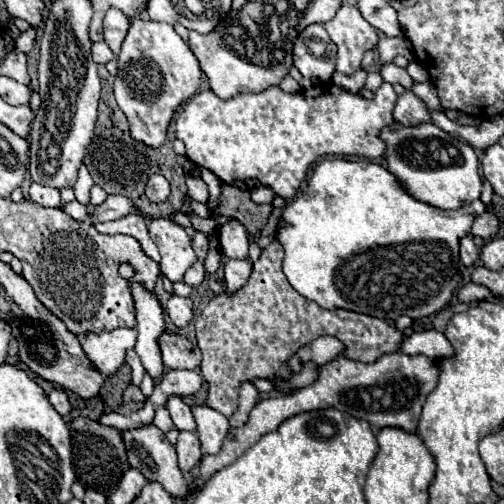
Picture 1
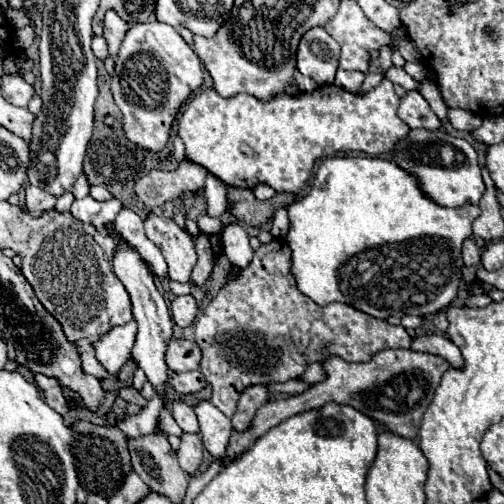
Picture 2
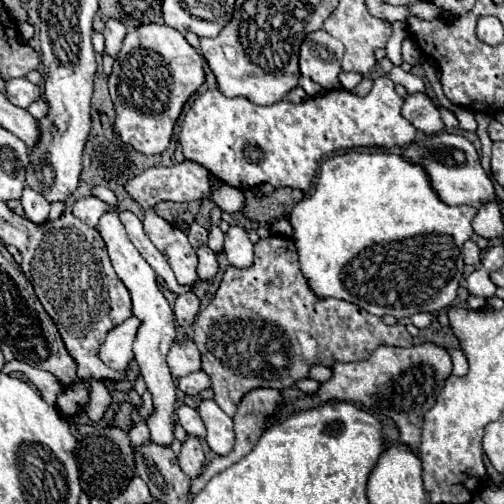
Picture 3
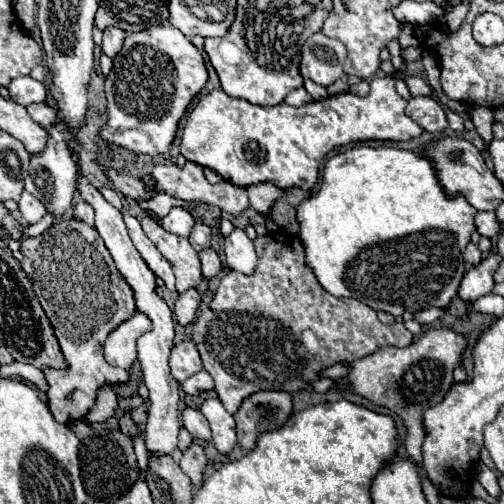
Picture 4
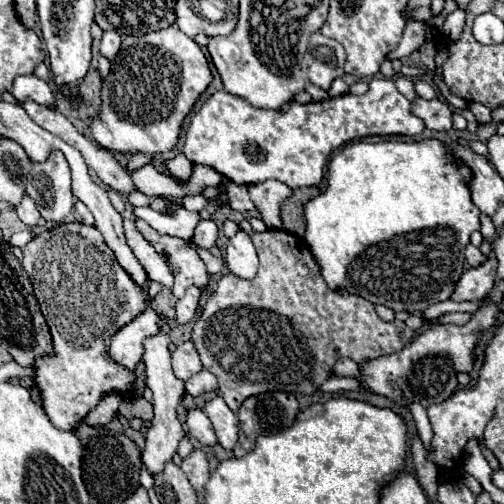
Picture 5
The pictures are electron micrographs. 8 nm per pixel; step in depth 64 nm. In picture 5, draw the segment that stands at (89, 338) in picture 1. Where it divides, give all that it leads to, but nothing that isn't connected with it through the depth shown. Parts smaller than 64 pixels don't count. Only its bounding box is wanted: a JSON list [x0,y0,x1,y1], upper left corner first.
[108,308,156,370]

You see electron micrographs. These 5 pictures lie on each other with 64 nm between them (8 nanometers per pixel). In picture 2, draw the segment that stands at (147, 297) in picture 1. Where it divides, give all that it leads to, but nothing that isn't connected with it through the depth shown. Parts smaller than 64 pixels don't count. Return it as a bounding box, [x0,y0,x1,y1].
[112,242,172,398]

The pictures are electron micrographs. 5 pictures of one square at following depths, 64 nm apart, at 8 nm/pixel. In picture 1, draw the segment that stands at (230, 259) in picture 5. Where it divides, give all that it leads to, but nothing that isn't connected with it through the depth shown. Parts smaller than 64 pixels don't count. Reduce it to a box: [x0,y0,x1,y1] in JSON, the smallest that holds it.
[218,220,248,258]

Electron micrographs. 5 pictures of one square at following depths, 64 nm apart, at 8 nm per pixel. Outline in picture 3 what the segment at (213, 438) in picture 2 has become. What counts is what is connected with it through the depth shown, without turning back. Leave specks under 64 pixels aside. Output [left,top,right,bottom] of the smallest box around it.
[198,400,234,456]

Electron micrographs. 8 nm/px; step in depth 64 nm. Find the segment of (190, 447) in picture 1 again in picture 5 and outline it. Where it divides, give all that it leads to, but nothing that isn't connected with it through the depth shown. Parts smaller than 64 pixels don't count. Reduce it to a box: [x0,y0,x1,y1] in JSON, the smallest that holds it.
[182,448,208,492]

